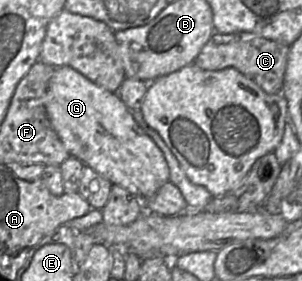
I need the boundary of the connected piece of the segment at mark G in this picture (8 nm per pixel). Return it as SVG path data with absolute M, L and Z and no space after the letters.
M70 66L55 67L45 96L50 124L70 156L140 200L153 197L170 179L163 152L137 124L118 93L91 82Z

